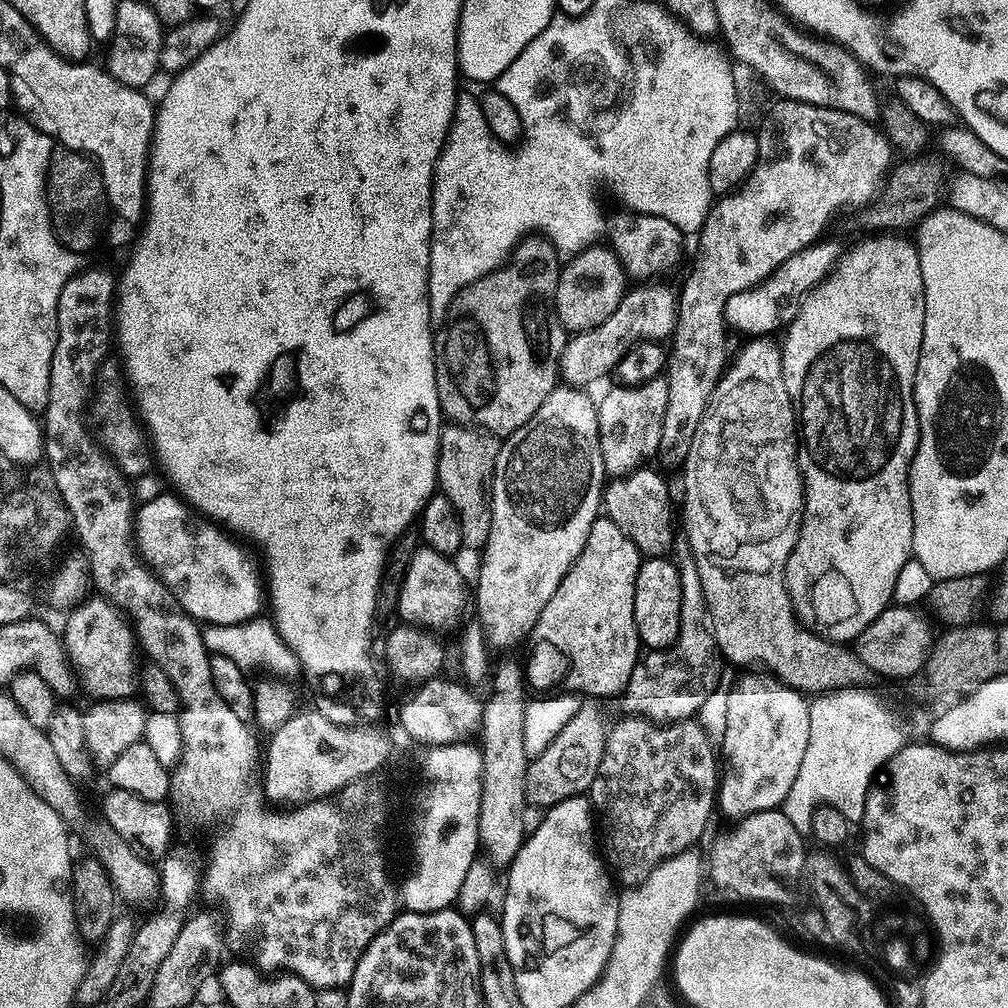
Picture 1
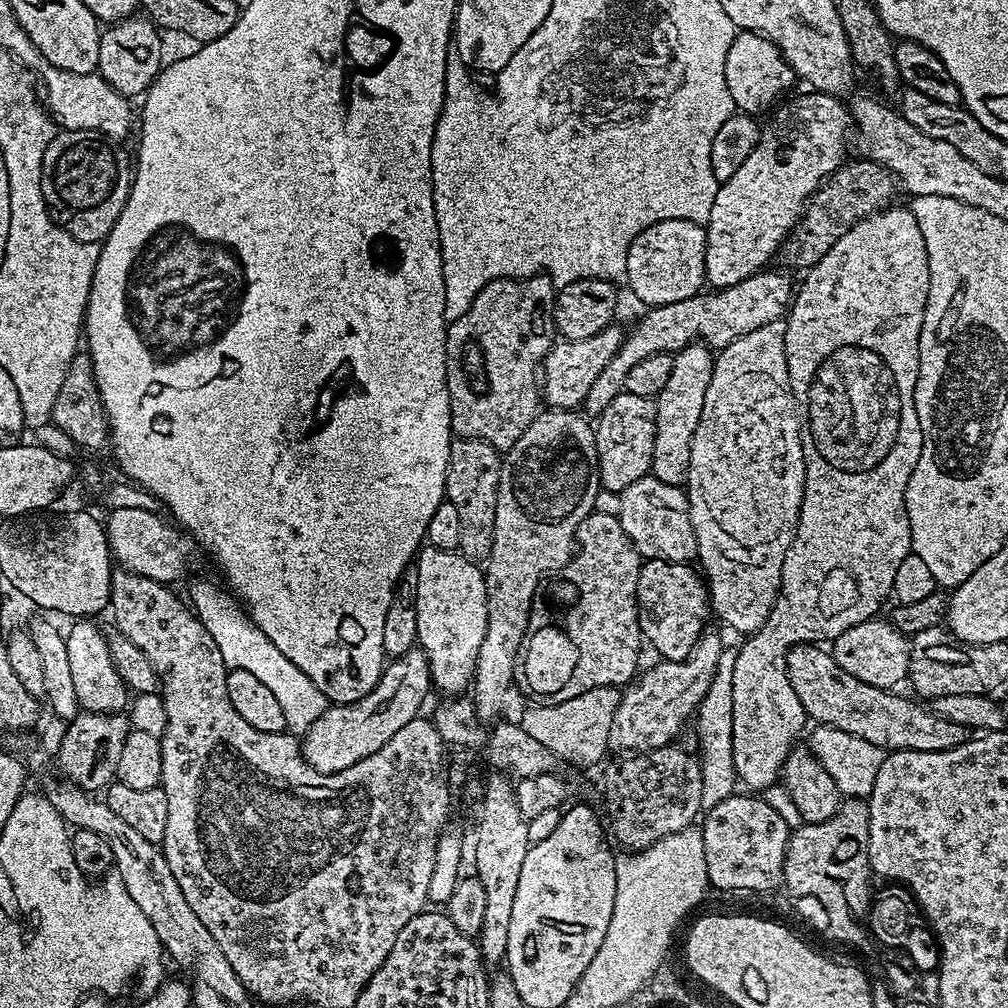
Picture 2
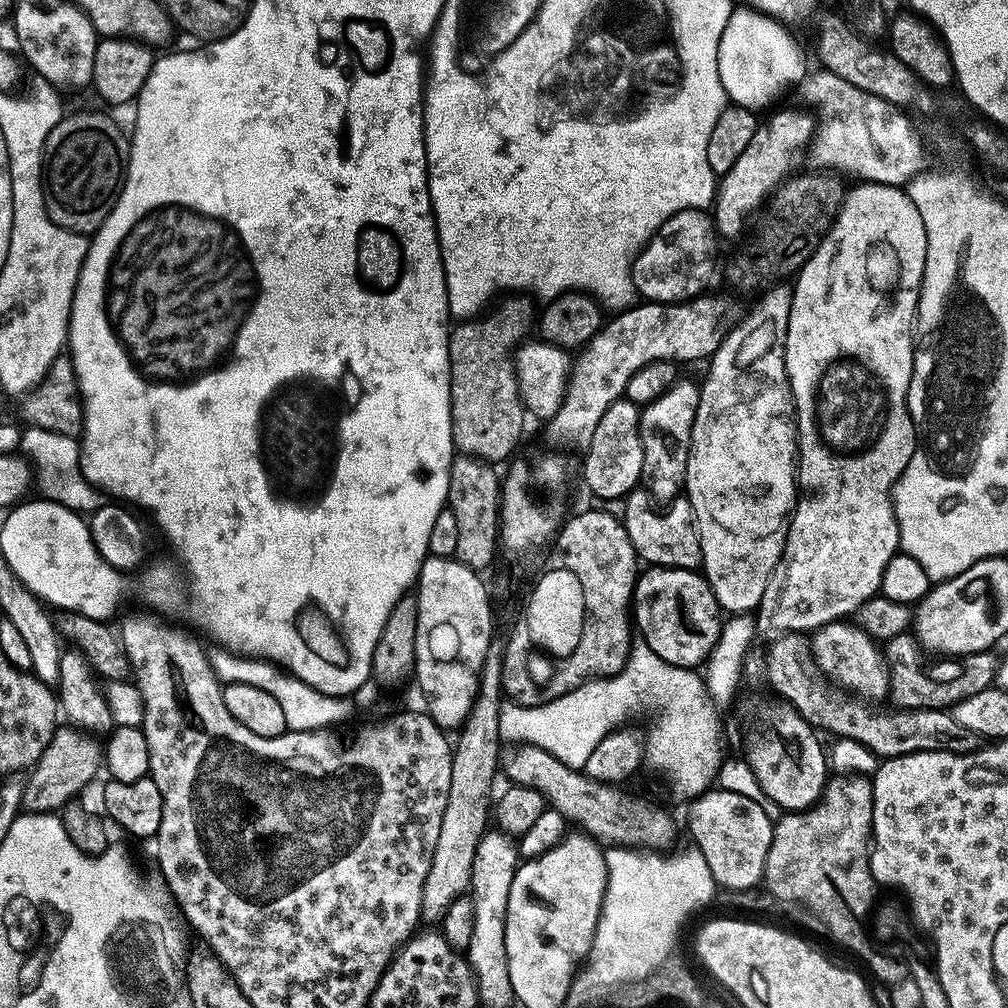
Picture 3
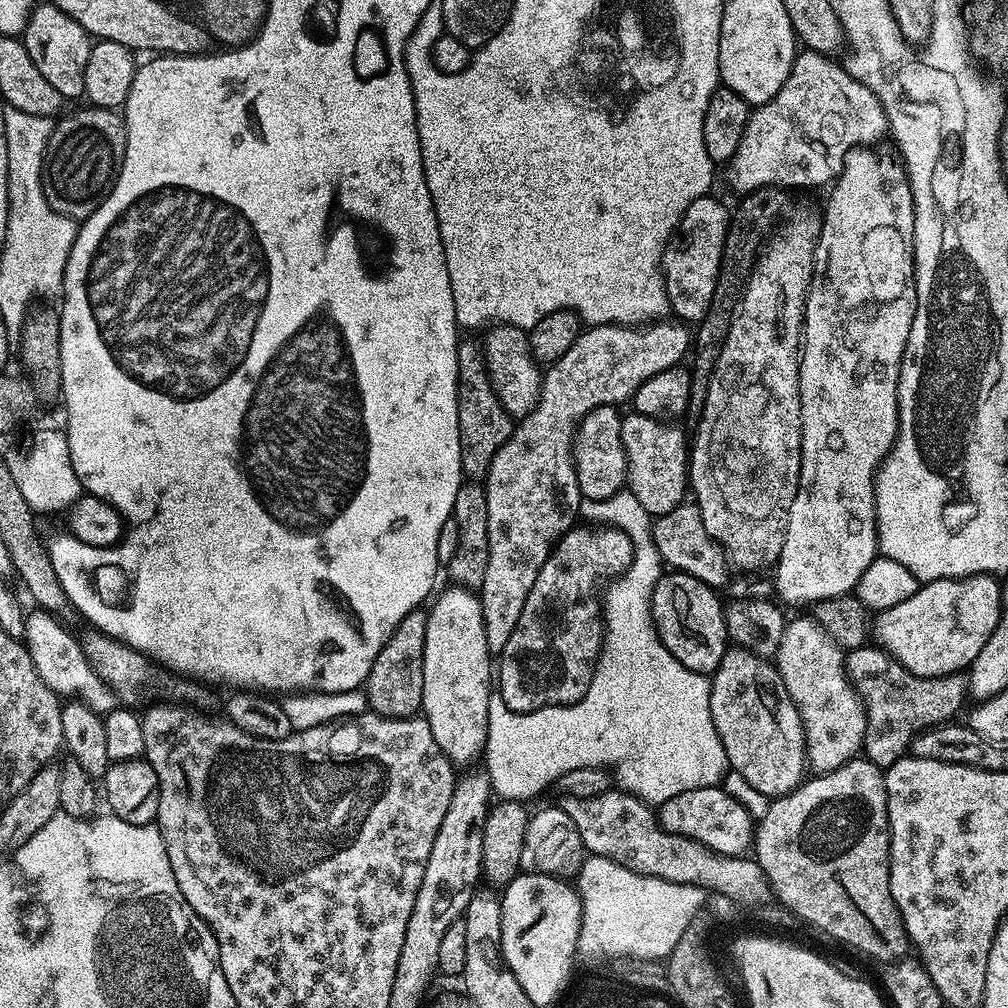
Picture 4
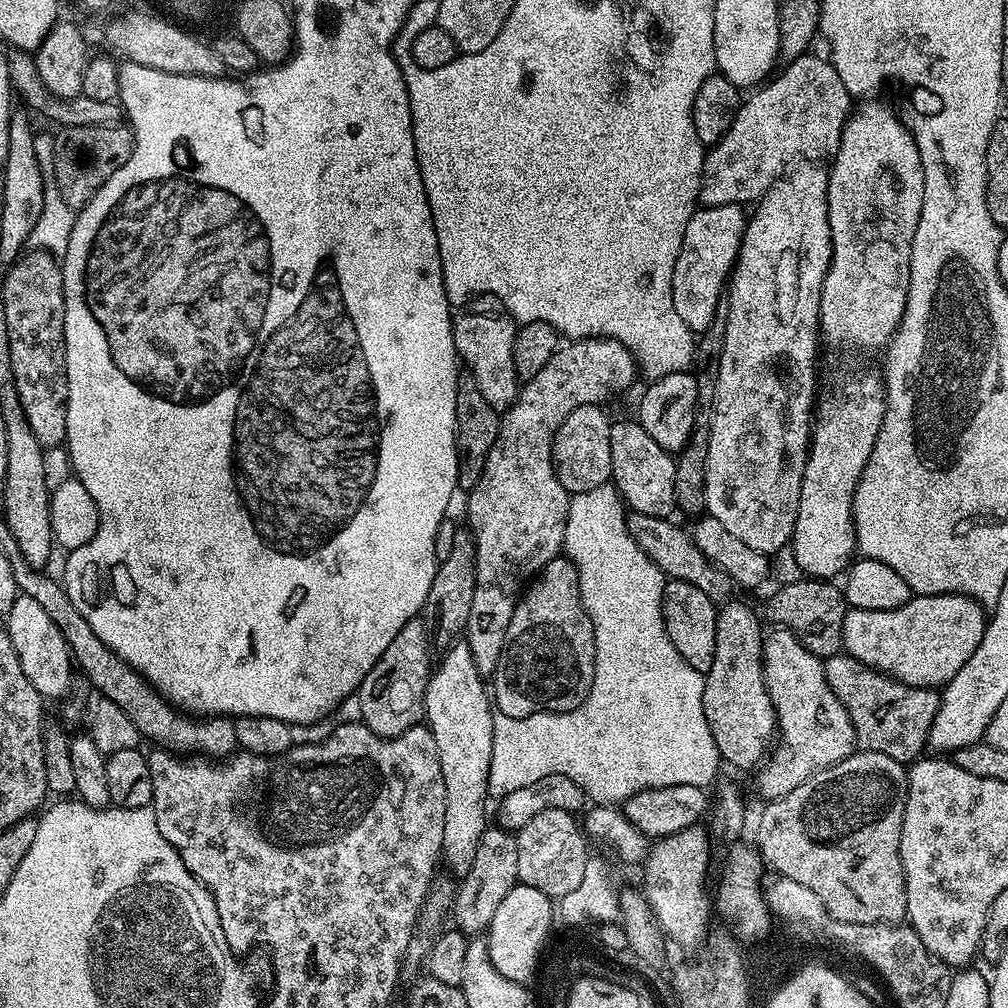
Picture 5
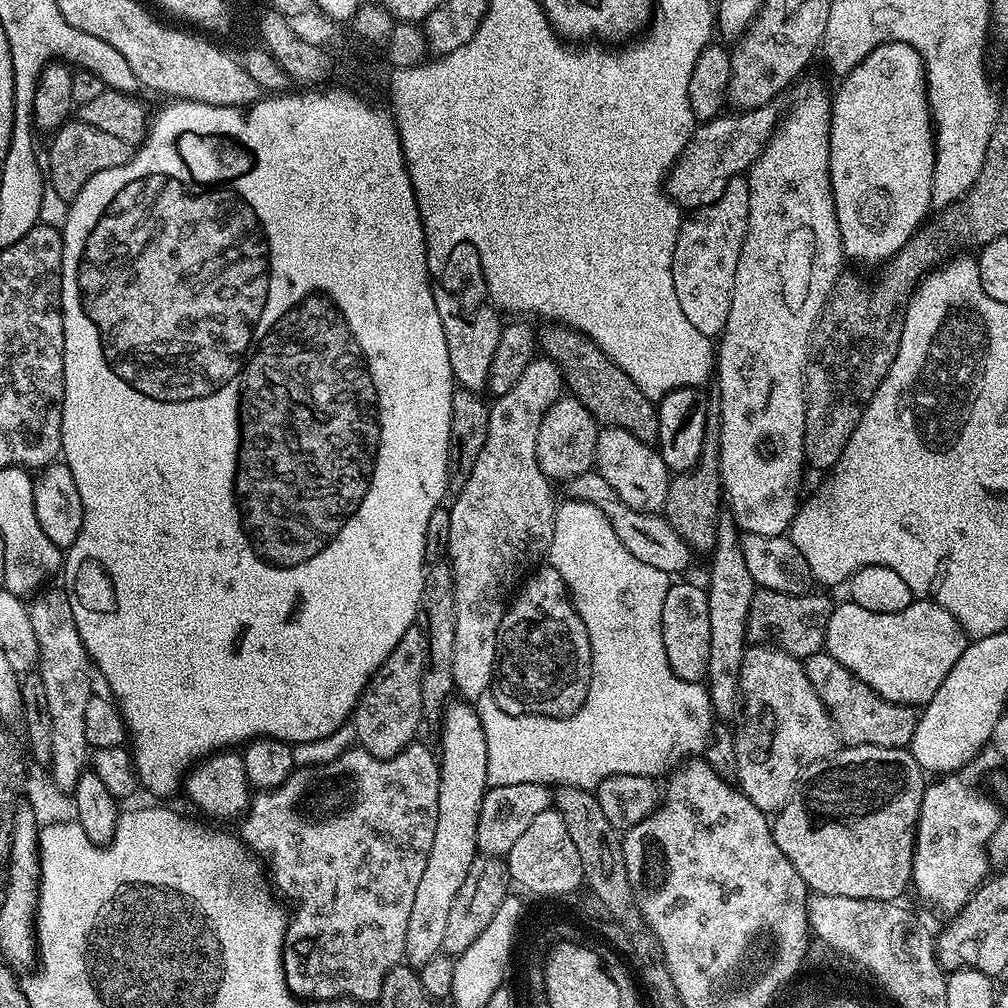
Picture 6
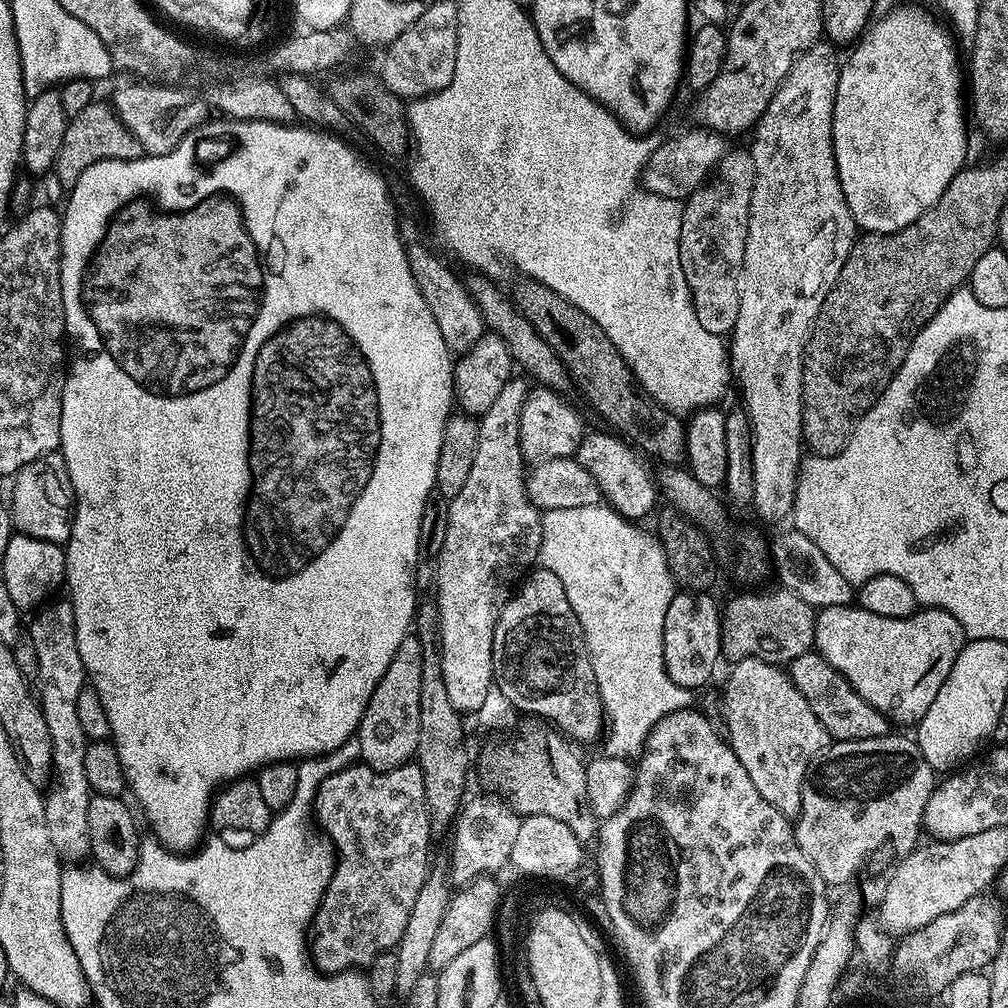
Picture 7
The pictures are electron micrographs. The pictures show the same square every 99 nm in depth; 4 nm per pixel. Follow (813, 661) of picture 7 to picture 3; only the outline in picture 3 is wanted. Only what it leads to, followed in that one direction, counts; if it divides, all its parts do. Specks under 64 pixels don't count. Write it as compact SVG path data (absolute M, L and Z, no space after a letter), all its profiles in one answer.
M911 635L896 636L887 641L886 660L890 665L890 700L897 709L938 708L951 709L959 700L971 698L981 690L993 687L996 676L996 660L991 651L975 652L959 658L940 658L928 669L920 661L922 649Z

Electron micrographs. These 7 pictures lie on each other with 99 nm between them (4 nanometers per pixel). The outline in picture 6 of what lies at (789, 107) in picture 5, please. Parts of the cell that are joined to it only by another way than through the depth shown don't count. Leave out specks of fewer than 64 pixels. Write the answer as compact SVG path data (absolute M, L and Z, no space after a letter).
M775 103L757 108L746 108L733 111L733 116L721 114L712 120L703 121L699 126L693 127L692 137L688 139L688 145L684 147L679 159L672 166L672 171L666 177L666 191L668 197L676 203L681 210L695 210L705 208L718 198L722 198L722 190L726 190L728 183L736 176L744 176L748 169L752 167L757 158L762 154L762 150L768 145L768 140L776 130L778 123L778 112L776 116Z

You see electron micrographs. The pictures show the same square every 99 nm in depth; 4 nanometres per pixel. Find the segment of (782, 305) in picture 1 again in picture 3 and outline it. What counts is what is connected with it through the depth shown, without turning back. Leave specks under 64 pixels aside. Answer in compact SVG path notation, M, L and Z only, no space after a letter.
M701 294L682 304L640 302L617 311L612 321L605 323L595 338L579 349L580 356L571 361L568 388L564 391L558 414L547 421L544 436L560 448L573 448L577 454L588 447L602 414L614 401L624 396L626 386L642 366L659 360L704 360L718 350L726 335L724 304L716 296Z

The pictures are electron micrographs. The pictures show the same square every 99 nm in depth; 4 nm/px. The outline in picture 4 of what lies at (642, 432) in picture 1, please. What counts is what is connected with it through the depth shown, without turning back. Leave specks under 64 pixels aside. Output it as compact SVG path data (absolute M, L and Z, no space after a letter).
M607 404L586 414L576 431L572 458L576 462L576 477L580 495L585 501L605 500L625 487L628 478L626 450L622 446L622 412Z

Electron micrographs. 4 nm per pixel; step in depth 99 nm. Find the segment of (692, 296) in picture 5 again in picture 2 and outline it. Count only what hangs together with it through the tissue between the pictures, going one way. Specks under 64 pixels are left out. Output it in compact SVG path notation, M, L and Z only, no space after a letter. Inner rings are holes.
M696 222L673 228L676 229L672 232L672 248L668 244L656 244L656 234L658 234L656 228L641 230L628 247L628 267L632 271L629 271L626 277L626 285L628 284L629 290L644 303L644 306L682 302L686 298L697 295L705 287L706 238L704 228ZM636 268L668 268L668 272L636 272Z

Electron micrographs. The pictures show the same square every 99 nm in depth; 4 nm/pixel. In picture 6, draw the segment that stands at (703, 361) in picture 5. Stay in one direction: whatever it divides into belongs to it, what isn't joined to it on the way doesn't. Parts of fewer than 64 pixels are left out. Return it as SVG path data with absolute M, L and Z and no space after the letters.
M712 402L708 405L704 441L698 462L690 470L675 473L668 481L666 506L663 516L682 534L682 538L692 547L693 553L711 553L716 545L716 531L722 515L722 489L720 487L720 406Z

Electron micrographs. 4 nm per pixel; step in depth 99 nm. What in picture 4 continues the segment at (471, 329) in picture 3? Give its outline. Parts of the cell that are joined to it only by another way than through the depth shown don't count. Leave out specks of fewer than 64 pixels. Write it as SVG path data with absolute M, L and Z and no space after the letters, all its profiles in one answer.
M461 339L456 345L458 358L458 382L456 397L458 398L458 430L460 431L460 461L464 467L464 476L469 481L480 482L487 477L490 466L494 462L494 454L502 450L502 446L510 438L514 427L513 417L502 406L492 388L492 380L488 377L488 367L484 364L484 354L479 343Z

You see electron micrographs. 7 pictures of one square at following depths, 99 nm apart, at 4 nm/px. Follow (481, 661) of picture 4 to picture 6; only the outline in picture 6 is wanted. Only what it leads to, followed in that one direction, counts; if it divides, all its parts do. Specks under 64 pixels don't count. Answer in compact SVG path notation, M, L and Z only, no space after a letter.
M449 703L438 724L438 827L434 830L434 846L430 846L430 858L426 858L426 870L418 881L418 891L410 906L409 925L406 926L404 960L417 970L425 966L430 958L444 952L442 937L446 934L450 909L478 855L478 814L482 810L484 793L490 787L486 774L486 734L482 730L480 713L471 703L459 703Z

